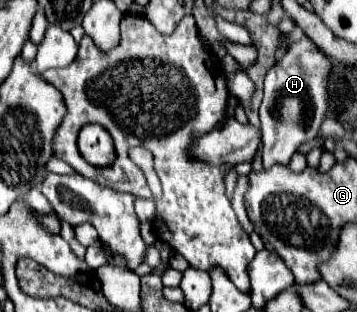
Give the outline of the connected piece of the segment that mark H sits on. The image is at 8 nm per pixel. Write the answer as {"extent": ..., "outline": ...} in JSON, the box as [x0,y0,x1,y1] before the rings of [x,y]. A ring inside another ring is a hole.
{"extent":[261,38,331,168],"outline":[[[309,38],[293,42],[281,62],[277,62],[265,76],[265,98],[261,104],[261,114],[271,114],[267,120],[261,120],[263,132],[263,168],[275,164],[287,164],[289,158],[303,142],[311,142],[319,134],[323,122],[323,112],[329,104],[327,80],[331,62],[321,54]],[[291,114],[291,116],[287,116]]]}

